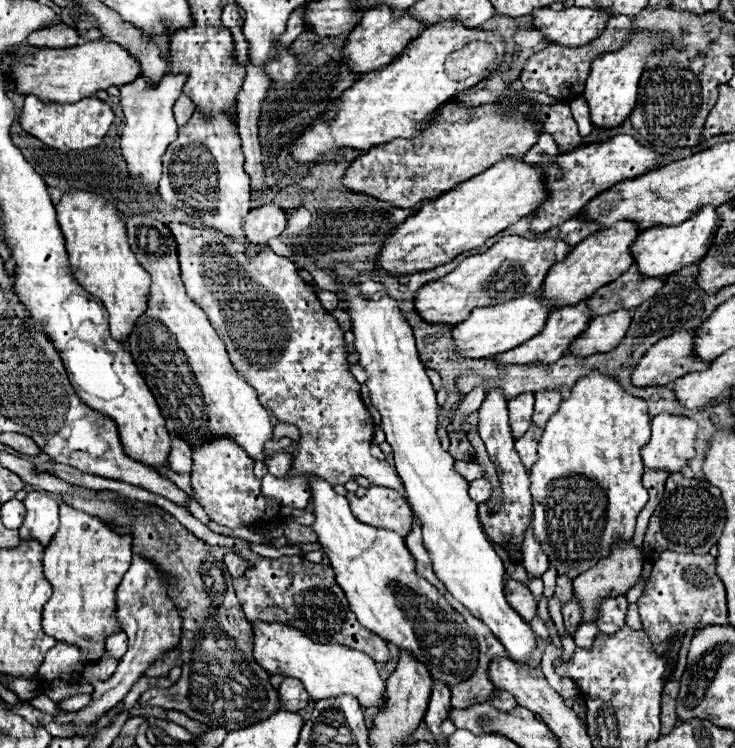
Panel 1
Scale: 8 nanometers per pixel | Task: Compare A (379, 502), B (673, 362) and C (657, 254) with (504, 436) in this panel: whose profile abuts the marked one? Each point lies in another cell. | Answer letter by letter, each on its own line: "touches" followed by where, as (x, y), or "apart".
A: apart
B: apart
C: apart

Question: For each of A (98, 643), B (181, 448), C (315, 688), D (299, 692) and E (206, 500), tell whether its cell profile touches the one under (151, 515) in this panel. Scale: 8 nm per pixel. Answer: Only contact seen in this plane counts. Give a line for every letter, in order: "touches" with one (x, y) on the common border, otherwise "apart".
A: touches (104, 521)
B: apart
C: touches (253, 652)
D: touches (277, 699)
E: apart

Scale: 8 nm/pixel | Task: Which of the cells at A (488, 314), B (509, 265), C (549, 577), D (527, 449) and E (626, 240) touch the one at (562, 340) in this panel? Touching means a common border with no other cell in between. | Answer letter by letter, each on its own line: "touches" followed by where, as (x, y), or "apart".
A: touches (527, 339)
B: apart
C: apart
D: apart
E: touches (569, 304)

